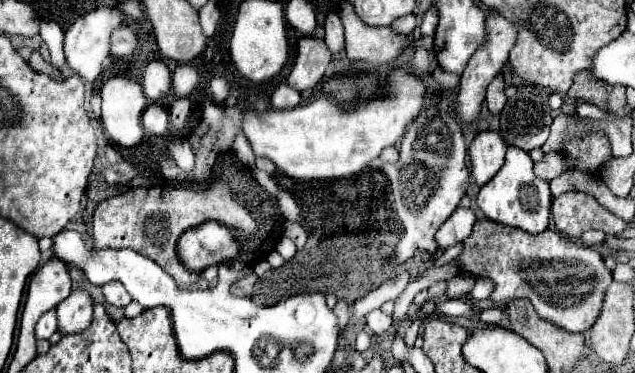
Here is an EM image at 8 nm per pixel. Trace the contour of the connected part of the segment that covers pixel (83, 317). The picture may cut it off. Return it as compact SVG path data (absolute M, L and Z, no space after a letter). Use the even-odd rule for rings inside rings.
M83 289L71 291L71 295L57 305L57 319L63 335L85 331L93 319L93 297Z

